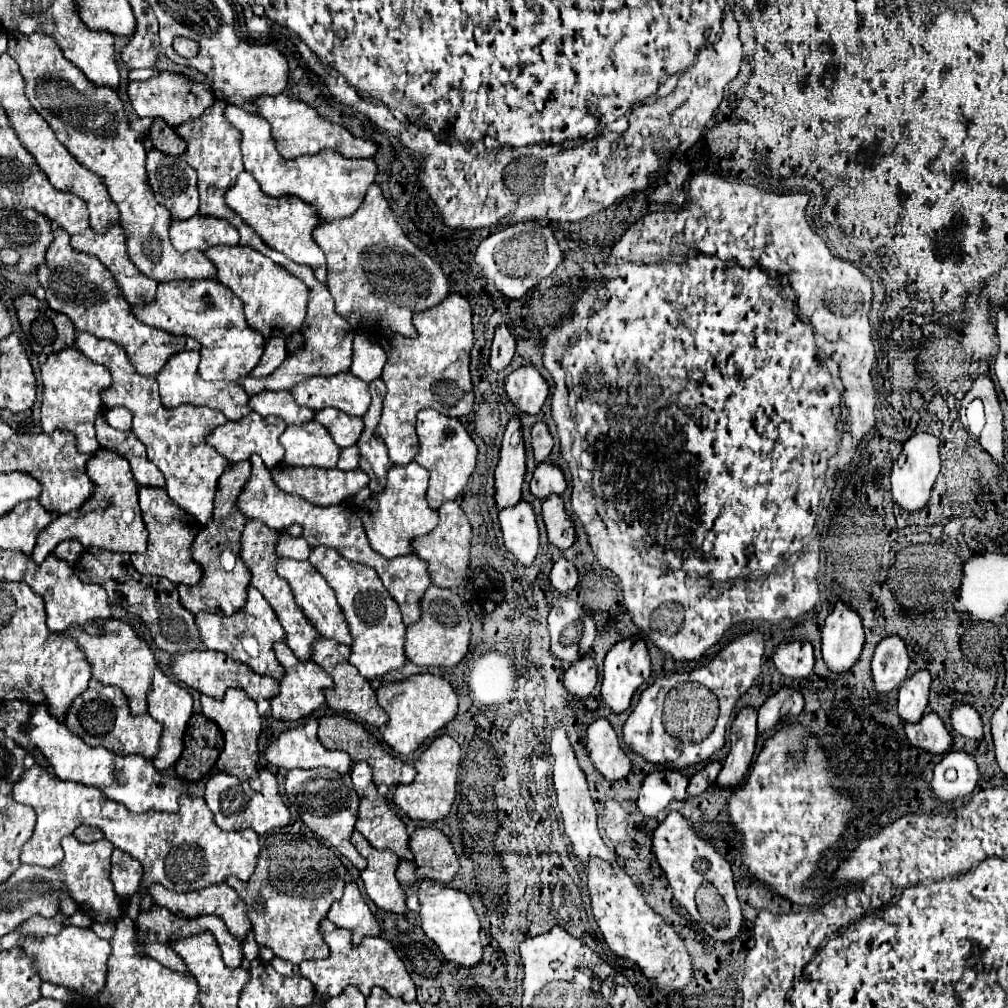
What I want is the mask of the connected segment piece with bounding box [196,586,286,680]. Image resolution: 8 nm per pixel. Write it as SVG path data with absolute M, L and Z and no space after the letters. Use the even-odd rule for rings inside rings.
M254 586L248 588L246 606L240 612L236 612L234 616L226 618L220 612L218 614L200 612L200 614L196 614L196 624L198 624L198 630L202 634L202 644L208 650L224 652L224 654L236 658L238 662L250 666L258 674L266 674L266 676L272 676L276 680L280 680L284 676L284 668L280 666L280 662L274 656L274 644L286 640L284 628L278 622L272 606L264 600L264 596Z

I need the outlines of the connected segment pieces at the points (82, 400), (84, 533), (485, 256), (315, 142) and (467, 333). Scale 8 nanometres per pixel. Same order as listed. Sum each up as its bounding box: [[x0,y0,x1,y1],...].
[[40,348,112,452],[32,450,148,564],[476,222,564,298],[256,94,378,160],[376,294,474,466]]

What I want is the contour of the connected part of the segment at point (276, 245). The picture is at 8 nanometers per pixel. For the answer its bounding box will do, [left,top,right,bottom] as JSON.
[224,172,326,286]

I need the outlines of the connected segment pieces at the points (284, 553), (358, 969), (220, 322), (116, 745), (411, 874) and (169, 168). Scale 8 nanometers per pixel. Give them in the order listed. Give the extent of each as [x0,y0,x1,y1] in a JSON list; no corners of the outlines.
[[278,534,310,560],[298,928,416,1002],[132,280,266,382],[62,680,162,760],[396,826,460,886],[146,150,198,220]]

